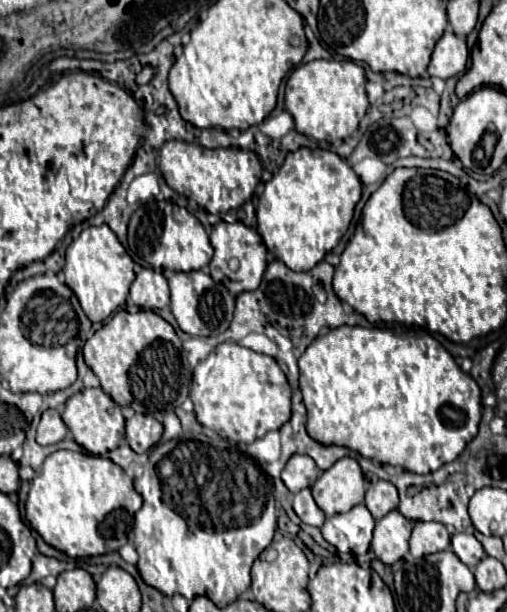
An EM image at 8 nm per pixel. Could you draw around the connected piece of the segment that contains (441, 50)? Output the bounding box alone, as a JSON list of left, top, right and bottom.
[429,28,469,80]

